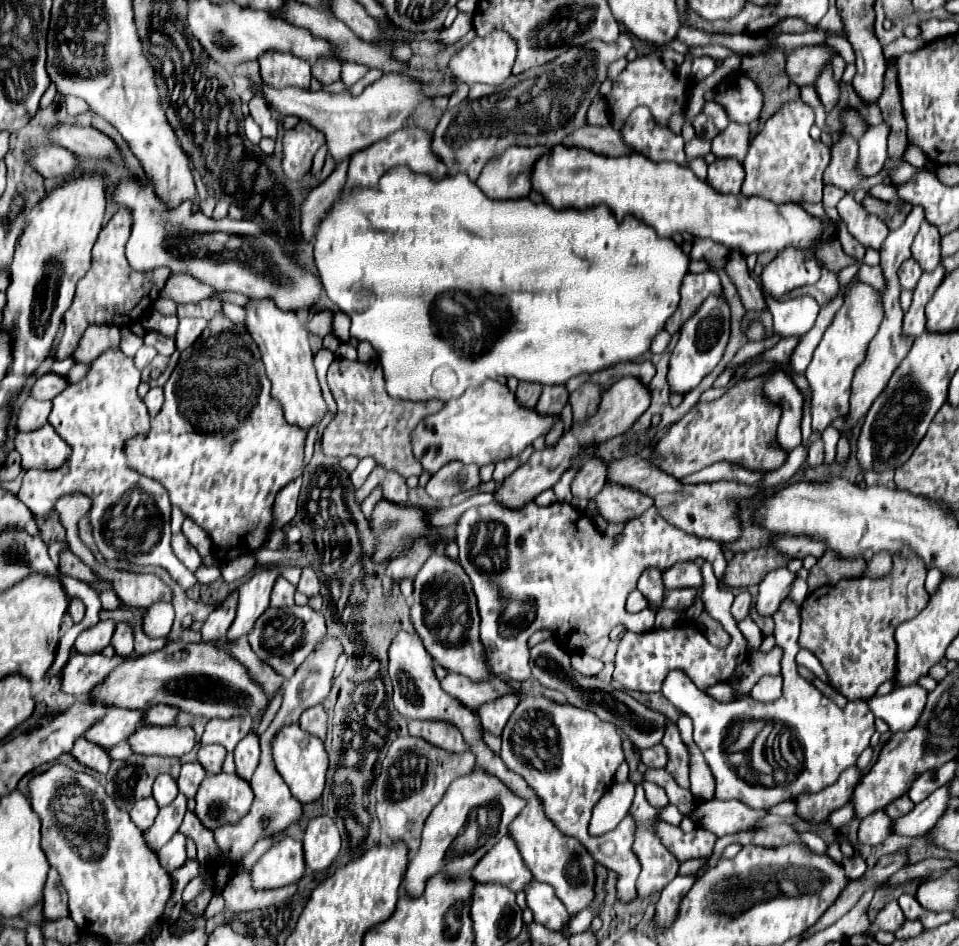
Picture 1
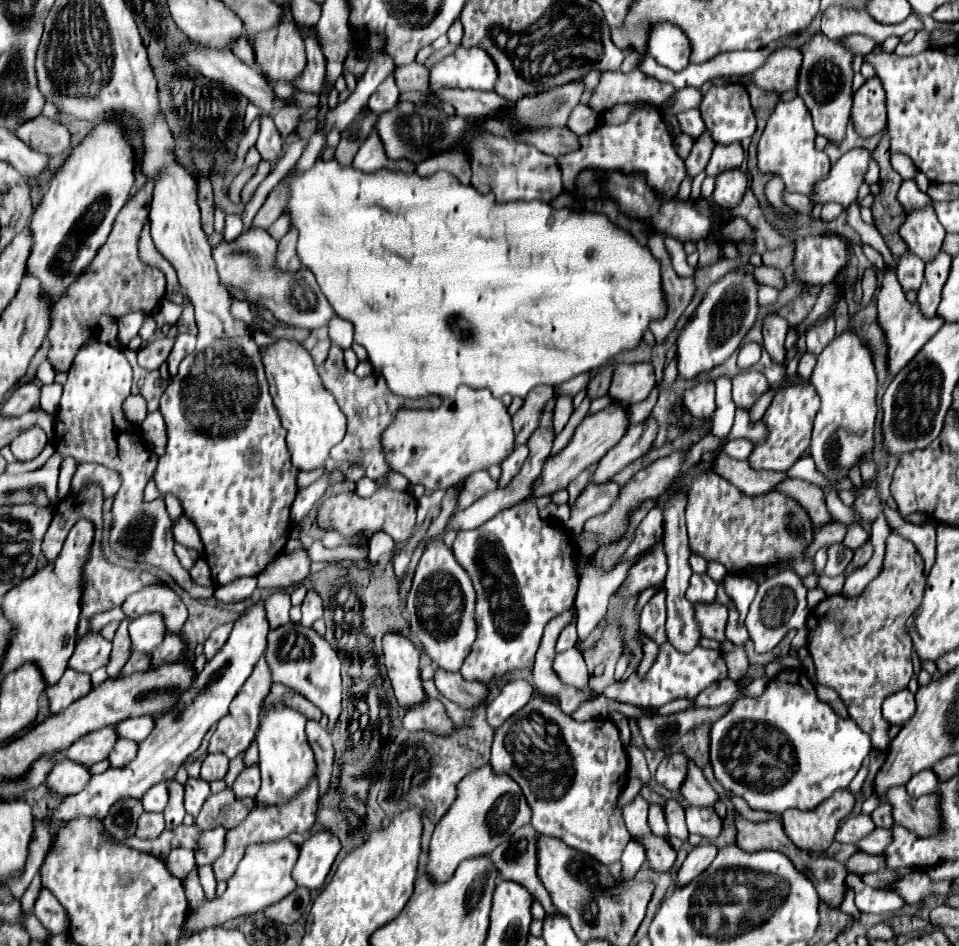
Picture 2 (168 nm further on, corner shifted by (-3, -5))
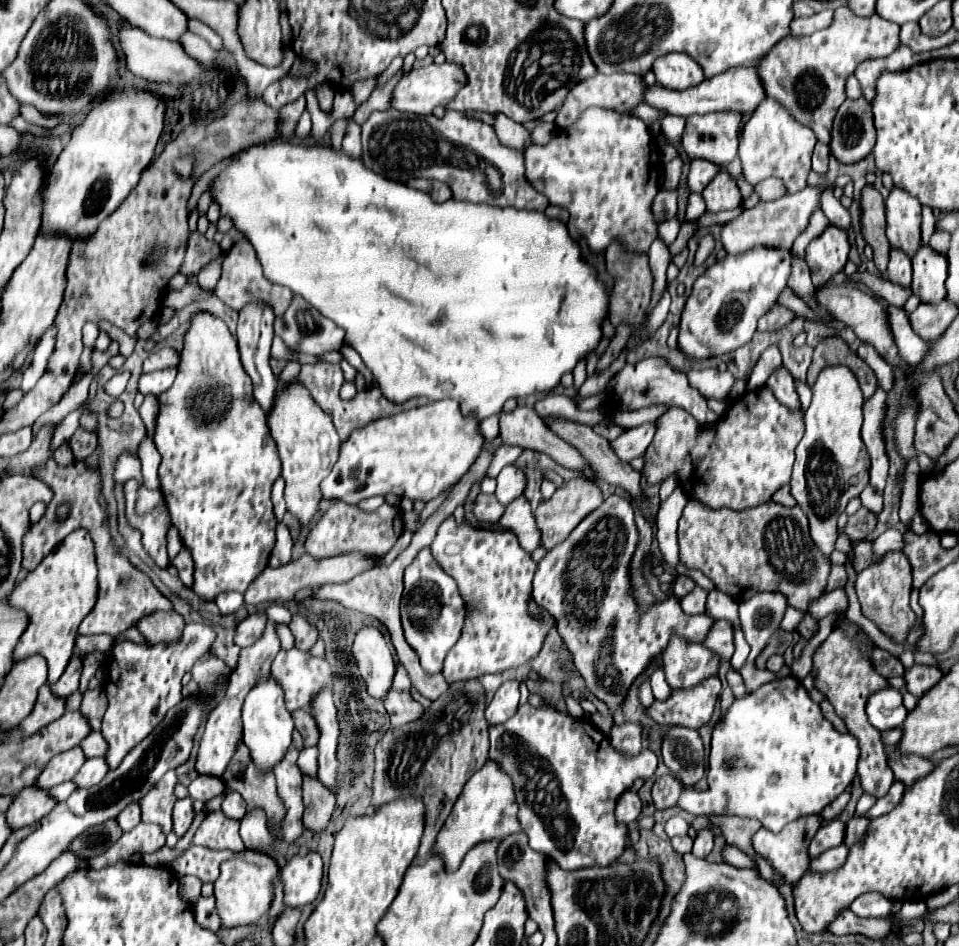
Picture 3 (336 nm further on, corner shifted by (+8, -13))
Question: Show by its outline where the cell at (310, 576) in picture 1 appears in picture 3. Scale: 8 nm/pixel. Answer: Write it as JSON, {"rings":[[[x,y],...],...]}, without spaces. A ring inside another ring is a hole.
{"rings":[[[293,615],[289,629],[295,637],[295,647],[301,651],[309,651],[313,647],[313,643],[319,639],[319,631],[313,625],[309,625],[307,619],[301,615]]]}

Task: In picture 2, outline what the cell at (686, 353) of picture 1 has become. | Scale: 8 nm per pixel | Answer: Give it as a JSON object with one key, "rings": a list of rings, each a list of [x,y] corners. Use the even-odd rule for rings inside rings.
{"rings":[[[730,271],[720,281],[710,285],[678,335],[678,373],[684,379],[692,379],[698,373],[710,371],[724,363],[742,343],[744,335],[754,327],[758,315],[758,281],[744,271]]]}

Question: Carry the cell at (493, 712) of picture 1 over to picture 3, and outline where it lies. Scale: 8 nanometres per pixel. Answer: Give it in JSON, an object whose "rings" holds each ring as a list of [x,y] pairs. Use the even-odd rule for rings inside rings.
{"rings":[[[507,681],[497,689],[493,701],[487,705],[485,719],[489,725],[505,723],[509,717],[515,715],[517,707],[519,707],[519,683]]]}

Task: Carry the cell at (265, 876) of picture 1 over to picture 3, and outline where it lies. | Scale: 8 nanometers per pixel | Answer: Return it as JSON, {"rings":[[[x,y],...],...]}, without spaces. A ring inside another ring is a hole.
{"rings":[[[245,851],[235,859],[221,863],[221,875],[215,881],[215,899],[217,899],[217,915],[221,917],[223,927],[239,927],[257,923],[263,915],[269,913],[271,901],[275,897],[275,879],[277,879],[277,861],[265,853]]]}

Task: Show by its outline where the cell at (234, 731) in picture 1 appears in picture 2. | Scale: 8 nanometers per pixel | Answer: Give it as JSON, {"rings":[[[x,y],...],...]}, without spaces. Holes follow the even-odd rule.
{"rings":[[[262,655],[260,661],[256,663],[256,669],[252,671],[248,681],[244,683],[244,689],[240,689],[240,693],[234,697],[228,715],[224,715],[218,721],[218,727],[216,727],[216,731],[214,731],[212,739],[210,739],[208,753],[224,753],[228,759],[234,759],[234,757],[238,757],[240,753],[244,753],[250,747],[250,743],[256,737],[258,723],[260,723],[260,711],[262,711],[264,699],[270,693],[270,687],[272,687],[272,677],[270,677],[270,669],[268,669],[266,657]]]}

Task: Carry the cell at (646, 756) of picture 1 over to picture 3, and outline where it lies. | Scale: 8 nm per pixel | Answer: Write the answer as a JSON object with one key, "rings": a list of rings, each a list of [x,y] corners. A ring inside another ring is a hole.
{"rings":[[[661,775],[655,779],[651,795],[653,795],[653,805],[655,809],[669,809],[675,807],[681,793],[687,791],[683,787],[683,783],[679,779],[675,779],[673,775]]]}

